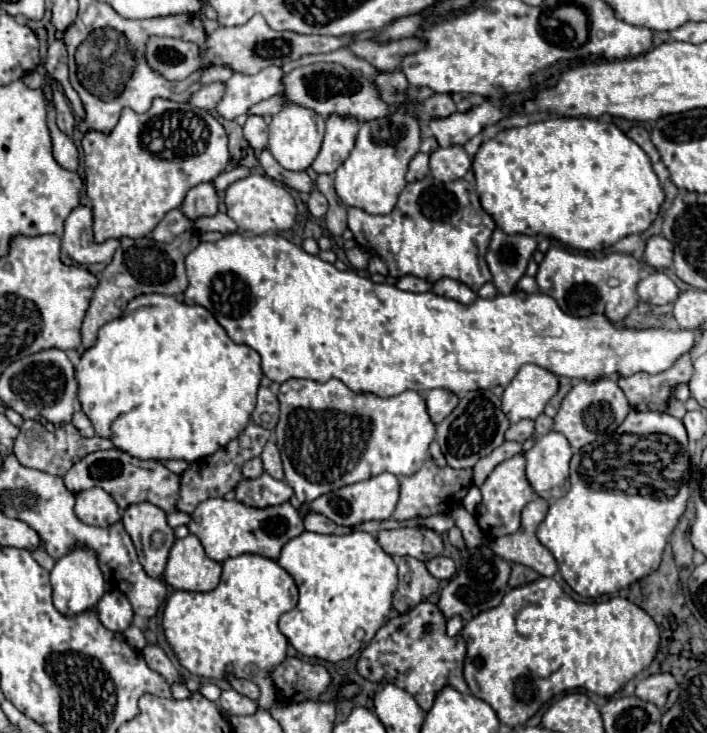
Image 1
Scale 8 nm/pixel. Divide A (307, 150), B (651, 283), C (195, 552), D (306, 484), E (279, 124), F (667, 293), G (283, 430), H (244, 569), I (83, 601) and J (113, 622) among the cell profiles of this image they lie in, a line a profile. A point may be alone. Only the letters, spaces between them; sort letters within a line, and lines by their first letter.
A E
B F
C
D G
H
I
J

